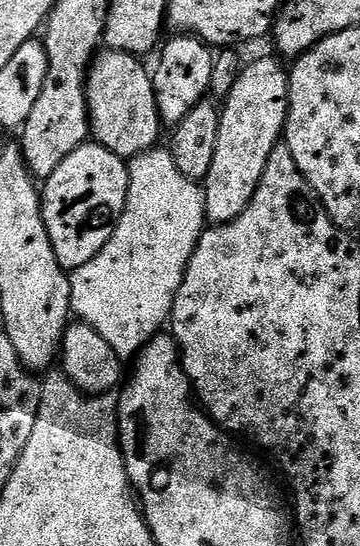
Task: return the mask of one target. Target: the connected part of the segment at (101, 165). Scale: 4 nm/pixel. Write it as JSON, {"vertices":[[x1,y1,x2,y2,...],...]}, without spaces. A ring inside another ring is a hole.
{"vertices":[[88,141,73,149,73,153,69,153,69,157,65,157,65,161,61,161,61,165,57,165,42,184,45,229,49,233,53,253,57,253,57,261,64,271,76,271,105,249,105,241,109,241,129,197,127,165,128,160,117,153]]}

